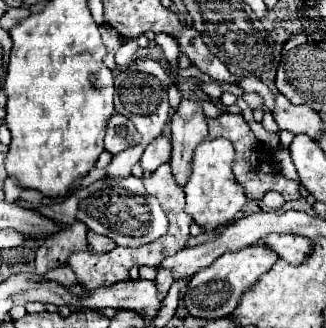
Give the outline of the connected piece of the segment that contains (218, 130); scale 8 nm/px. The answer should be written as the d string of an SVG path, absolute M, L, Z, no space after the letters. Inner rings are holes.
M222 113L220 117L210 119L208 125L210 125L208 137L226 137L226 139L232 141L232 145L234 145L234 149L236 149L234 175L236 175L238 183L244 187L248 199L262 199L262 195L264 195L266 191L270 191L270 189L282 193L282 197L284 197L286 201L294 201L294 199L300 197L300 193L298 193L298 183L286 179L286 177L278 171L274 159L270 157L270 153L266 153L266 149L262 147L262 143L260 143L260 141L256 139L256 135L250 131L250 127L248 127L248 123L244 121L242 115Z

